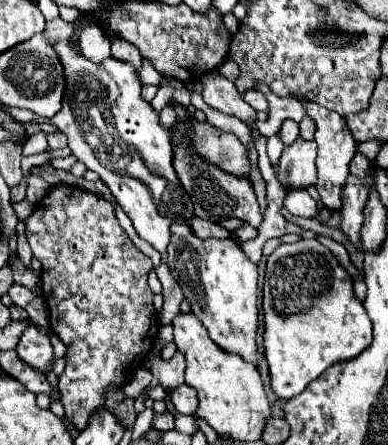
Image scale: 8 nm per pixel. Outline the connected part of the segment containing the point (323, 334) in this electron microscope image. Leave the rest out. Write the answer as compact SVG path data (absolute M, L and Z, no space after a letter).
M315 237L279 245L267 259L263 283L265 333L271 389L279 399L297 397L327 367L361 355L371 343L371 321L353 293L351 275Z

